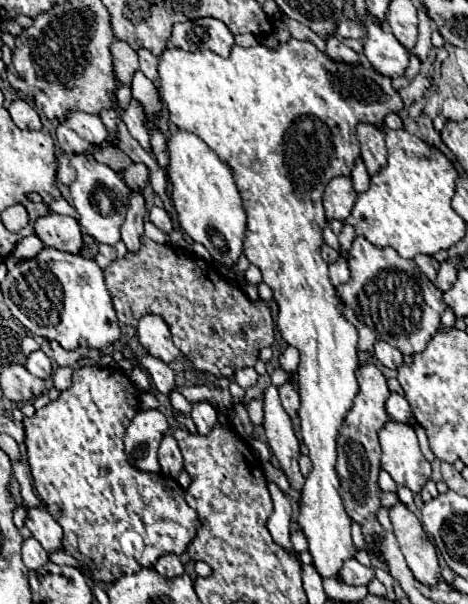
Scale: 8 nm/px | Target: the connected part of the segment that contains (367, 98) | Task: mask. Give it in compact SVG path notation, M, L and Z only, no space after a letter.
M291 38L289 42L285 42L285 44L279 44L279 48L275 48L275 50L271 50L271 48L267 48L267 46L263 46L263 44L257 44L257 46L251 46L251 48L241 48L241 46L233 46L233 50L231 50L231 54L229 54L229 58L221 58L221 56L217 56L215 52L211 52L211 50L197 50L197 52L187 52L187 50L181 50L181 48L175 48L175 46L167 46L167 50L161 54L161 58L159 58L159 66L157 66L157 72L159 72L159 94L161 94L161 100L165 102L165 106L167 106L167 110L169 110L169 120L171 120L171 124L175 124L179 130L185 130L185 132L191 132L191 134L195 134L195 136L199 136L219 158L221 158L221 162L225 162L227 166L229 166L229 170L233 172L233 178L235 178L235 184L237 184L237 188L239 188L239 194L241 194L241 198L243 198L243 208L245 208L245 212L247 212L247 236L245 236L245 256L247 256L247 260L251 262L251 264L255 264L259 270L261 270L261 274L263 274L263 282L273 290L273 298L275 298L275 302L277 302L277 306L279 306L279 316L277 316L277 328L279 328L279 334L281 334L281 338L287 342L287 344L291 344L291 346L295 346L297 350L299 350L299 354L301 354L301 362L299 362L299 368L297 368L297 382L299 382L299 398L301 398L301 408L299 408L299 420L301 420L301 436L303 436L303 442L307 444L307 448L309 448L309 458L311 458L311 462L313 462L313 470L309 472L309 476L305 478L305 484L303 484L303 490L301 490L301 500L299 500L299 518L297 518L297 522L299 522L299 528L301 528L301 532L307 536L307 544L309 544L309 554L313 556L313 566L317 568L317 572L319 572L319 576L321 578L337 578L339 582L341 582L341 578L339 578L339 568L343 566L343 562L345 560L349 560L349 558L353 558L355 556L355 546L353 546L353 540L351 540L351 518L347 516L347 512L345 512L345 508L343 508L343 500L341 500L341 496L339 496L339 478L337 478L337 472L335 472L335 462L337 462L337 436L339 436L339 430L341 430L341 424L343 424L343 420L345 420L345 416L347 416L347 412L349 412L349 408L353 406L353 398L359 394L359 384L357 384L357 378L355 378L355 372L357 372L357 368L359 368L359 358L357 358L357 330L355 330L355 326L343 316L343 300L337 296L337 292L335 292L335 286L331 284L331 280L329 280L329 274L327 274L327 262L321 258L321 246L323 246L323 230L321 228L325 228L327 226L327 218L325 218L325 210L323 210L323 204L321 204L321 198L323 198L323 190L325 190L325 186L329 184L329 180L333 180L335 176L351 176L351 170L353 170L353 162L355 162L355 158L359 158L359 140L357 140L357 132L355 132L355 126L359 124L359 122L371 122L371 124L375 124L375 126L381 126L383 124L383 118L389 114L389 112L399 112L401 110L401 96L399 96L399 92L391 86L391 78L387 78L387 76L383 76L383 74L379 74L379 72L375 72L371 66L353 66L353 64L343 64L343 62L335 62L335 60L331 60L329 56L325 56L323 52L319 52L311 42L303 42L303 40L295 40L295 38Z

